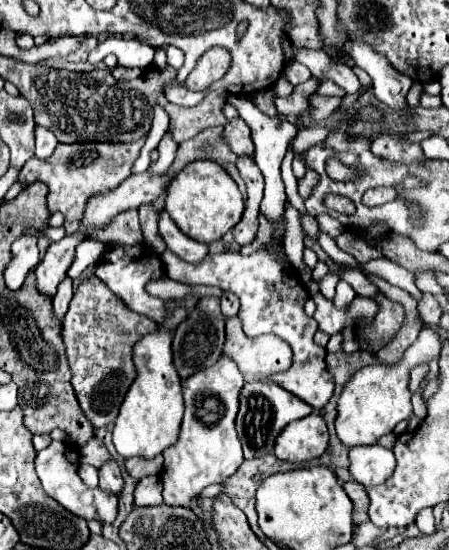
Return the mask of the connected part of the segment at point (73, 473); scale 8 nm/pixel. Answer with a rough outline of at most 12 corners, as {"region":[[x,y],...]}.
{"region":[[53,440],[37,452],[43,490],[85,520],[111,524],[117,496],[87,488],[79,448]]}

